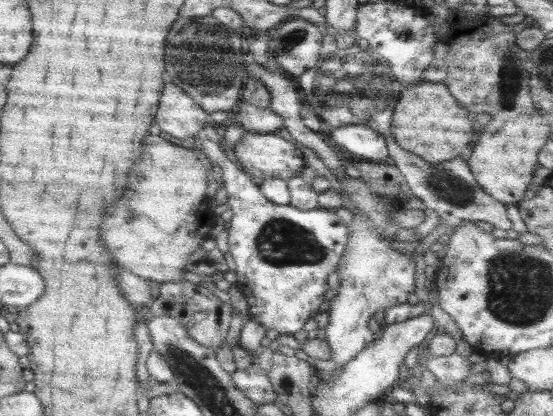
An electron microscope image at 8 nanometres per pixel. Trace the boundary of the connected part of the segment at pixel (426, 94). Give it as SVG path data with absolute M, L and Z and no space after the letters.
M422 81L403 88L399 97L391 117L391 133L402 149L435 164L460 156L462 149L472 141L474 129L468 111L458 105L446 84Z

